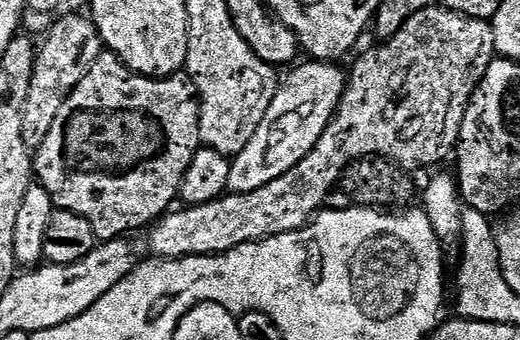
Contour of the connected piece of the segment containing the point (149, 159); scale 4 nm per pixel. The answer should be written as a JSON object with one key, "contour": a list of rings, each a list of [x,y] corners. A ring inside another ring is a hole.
{"contour":[[[102,52],[95,60],[95,64],[91,64],[88,72],[77,82],[77,86],[69,92],[65,103],[59,108],[59,116],[55,116],[55,124],[51,124],[43,144],[35,151],[33,173],[39,185],[53,198],[53,204],[56,209],[70,210],[79,216],[83,216],[91,224],[91,228],[98,240],[111,242],[125,236],[128,230],[137,230],[140,226],[145,225],[145,227],[148,227],[174,205],[174,203],[172,204],[173,201],[175,203],[178,201],[183,176],[187,172],[191,160],[196,156],[198,150],[202,149],[202,146],[201,104],[197,87],[194,86],[192,78],[188,76],[146,78],[144,74],[137,74],[129,69],[116,54]]]}

